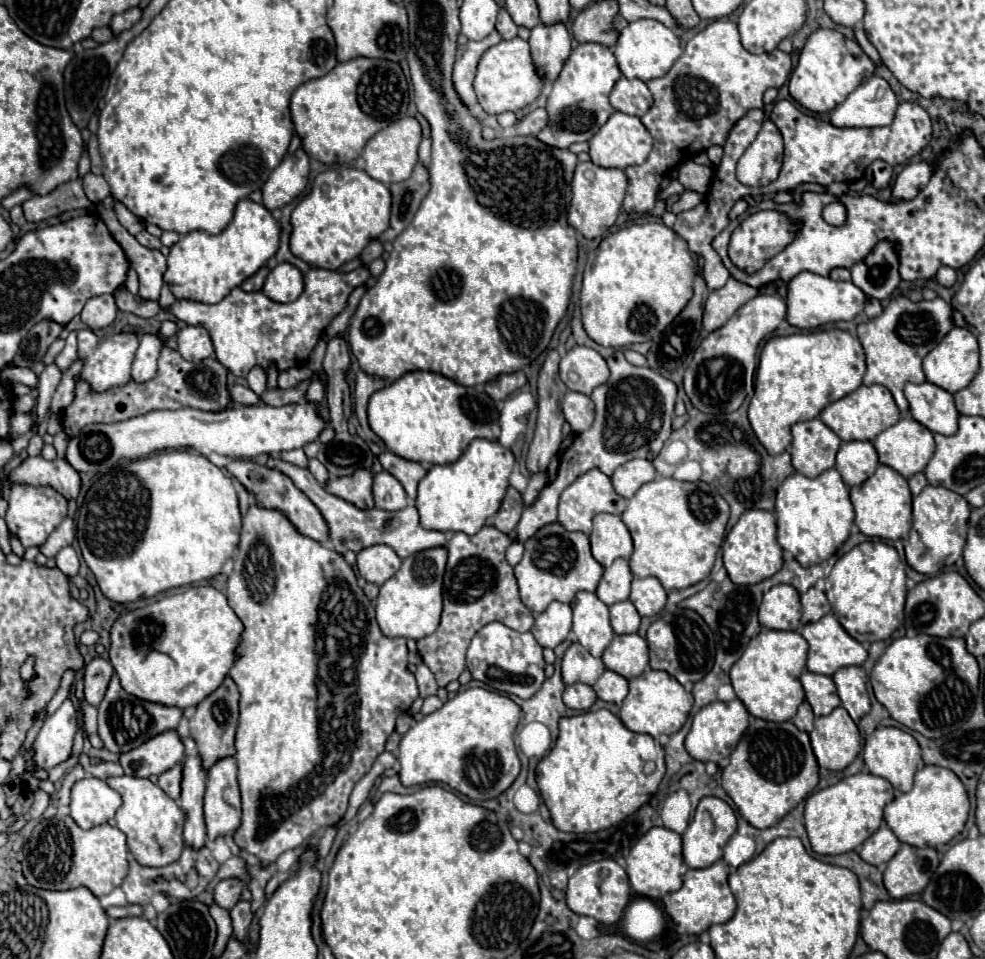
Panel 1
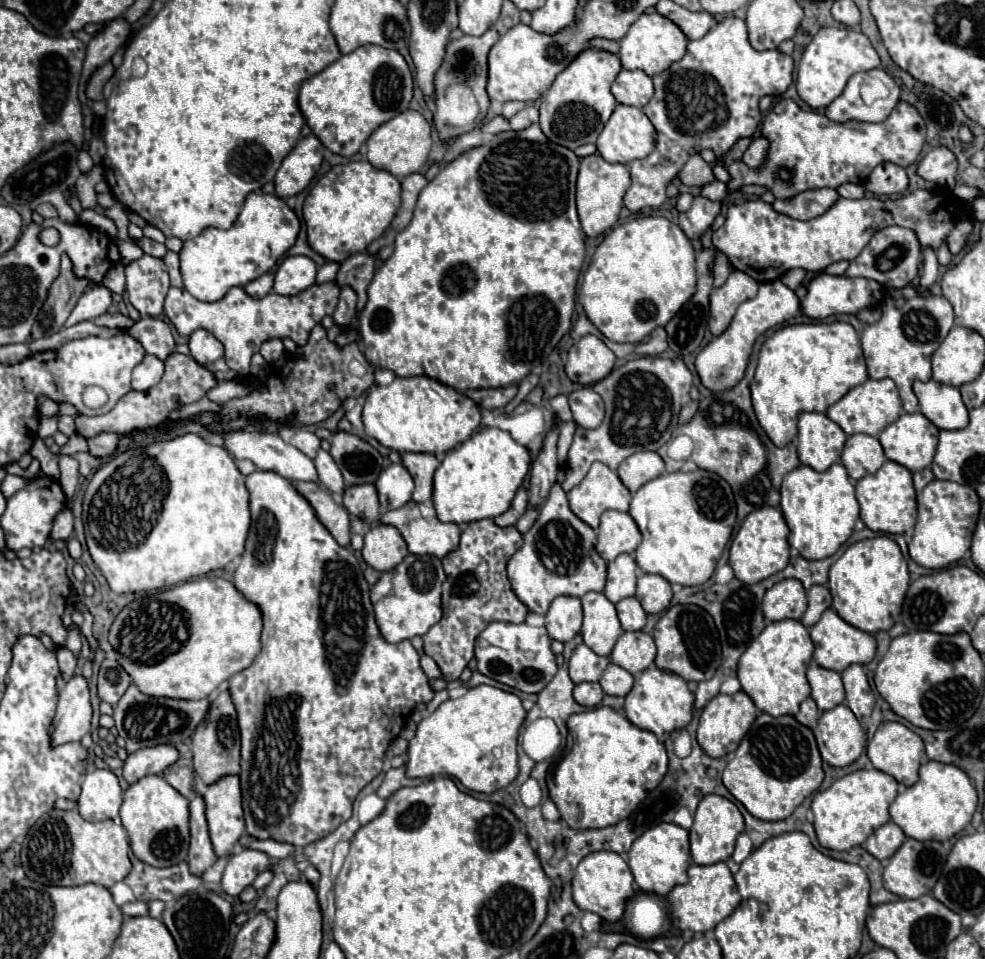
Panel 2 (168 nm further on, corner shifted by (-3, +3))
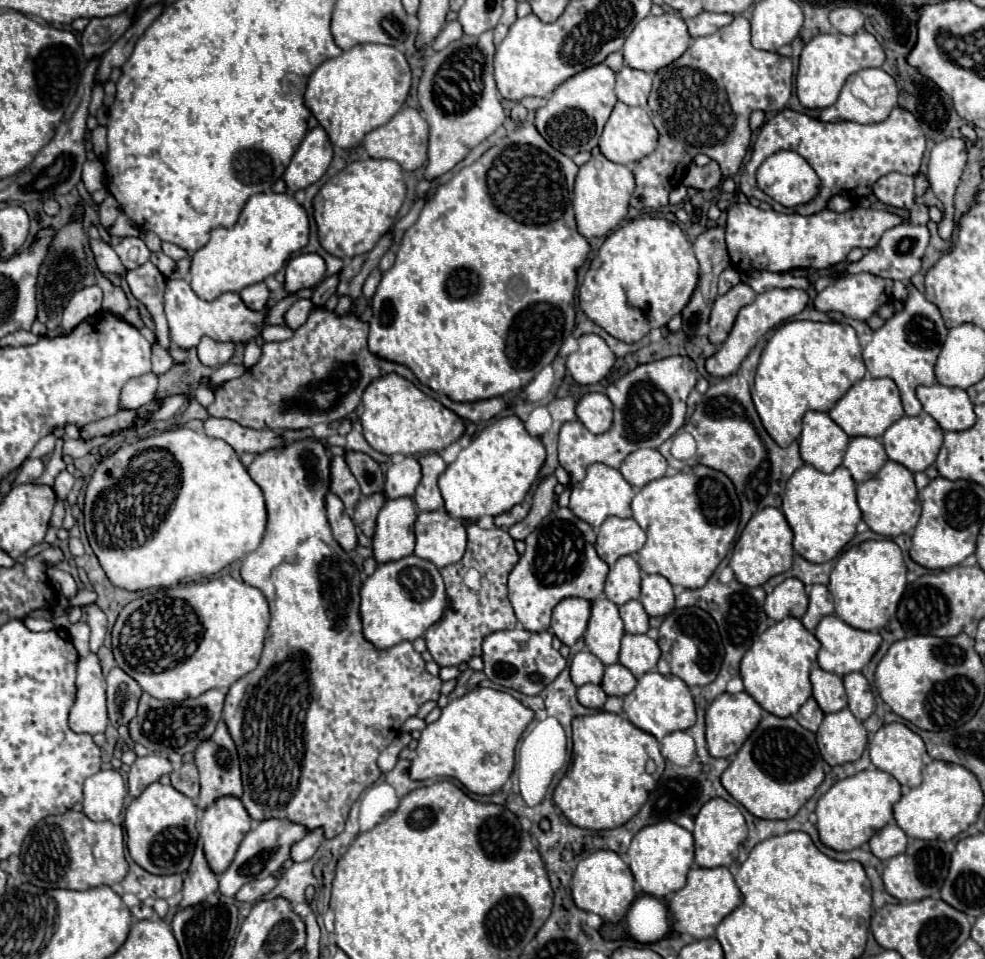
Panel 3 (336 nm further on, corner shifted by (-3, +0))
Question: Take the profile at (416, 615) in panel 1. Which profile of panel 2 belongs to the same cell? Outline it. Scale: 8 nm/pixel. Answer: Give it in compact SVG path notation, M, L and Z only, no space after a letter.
M407 554L403 562L399 562L393 570L383 572L377 584L371 586L371 604L375 608L375 620L379 626L381 636L387 642L401 642L401 640L411 640L413 636L423 636L427 630L439 622L441 618L441 584L445 580L445 572L441 566L441 560L435 556L417 556L417 554Z

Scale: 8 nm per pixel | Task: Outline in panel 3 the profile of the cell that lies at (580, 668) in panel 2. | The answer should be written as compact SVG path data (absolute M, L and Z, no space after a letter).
M587 649L579 651L571 661L571 681L581 687L587 683L601 683L605 665Z

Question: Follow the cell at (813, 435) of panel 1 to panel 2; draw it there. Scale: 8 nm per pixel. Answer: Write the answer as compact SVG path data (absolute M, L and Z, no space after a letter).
M803 412L799 416L797 454L801 464L817 472L839 462L847 434L821 412Z

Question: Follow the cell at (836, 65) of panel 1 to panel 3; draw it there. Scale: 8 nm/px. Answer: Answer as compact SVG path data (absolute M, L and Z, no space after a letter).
M863 29L857 31L855 35L843 35L843 33L817 35L803 47L795 76L796 95L801 105L807 109L831 107L837 101L839 91L849 75L867 67L881 67L883 61L885 61L883 47L871 33Z

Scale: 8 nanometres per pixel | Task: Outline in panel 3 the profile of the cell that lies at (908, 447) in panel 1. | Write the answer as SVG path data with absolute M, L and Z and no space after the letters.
M927 413L903 417L883 433L881 443L891 461L901 463L909 471L917 473L935 463L943 443L943 429Z

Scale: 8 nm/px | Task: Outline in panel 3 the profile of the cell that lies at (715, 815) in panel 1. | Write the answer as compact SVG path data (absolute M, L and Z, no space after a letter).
M725 799L707 801L695 817L695 863L703 868L729 867L739 853L739 847L747 839L747 825L743 813Z

